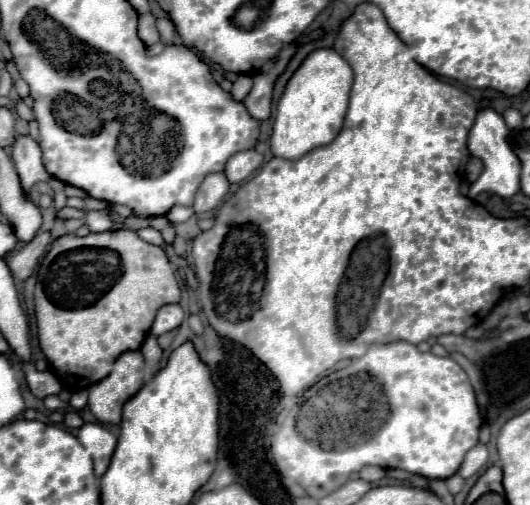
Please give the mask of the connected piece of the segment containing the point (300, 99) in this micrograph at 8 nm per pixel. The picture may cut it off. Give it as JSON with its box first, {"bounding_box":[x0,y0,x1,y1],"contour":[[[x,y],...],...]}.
{"bounding_box":[271,50,353,160],"contour":[[[315,50],[311,52],[299,70],[289,80],[279,104],[273,124],[271,150],[273,156],[285,160],[299,160],[303,154],[327,146],[341,132],[343,118],[349,104],[349,92],[353,84],[353,70],[345,58],[335,50]]]}

